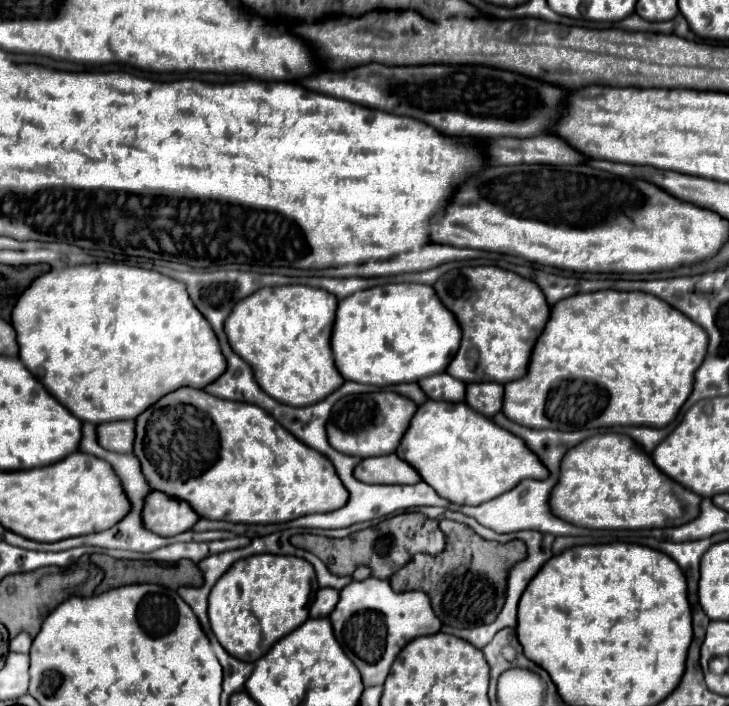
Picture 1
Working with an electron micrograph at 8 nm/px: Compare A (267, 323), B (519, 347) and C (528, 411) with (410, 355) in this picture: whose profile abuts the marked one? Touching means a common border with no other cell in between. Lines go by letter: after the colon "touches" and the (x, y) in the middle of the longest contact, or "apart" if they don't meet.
A: touches (329, 345)
B: touches (456, 322)
C: apart

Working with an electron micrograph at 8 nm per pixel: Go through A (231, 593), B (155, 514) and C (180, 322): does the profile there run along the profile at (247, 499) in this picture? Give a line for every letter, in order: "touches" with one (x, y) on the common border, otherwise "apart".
A: apart
B: touches (178, 499)
C: touches (167, 394)

